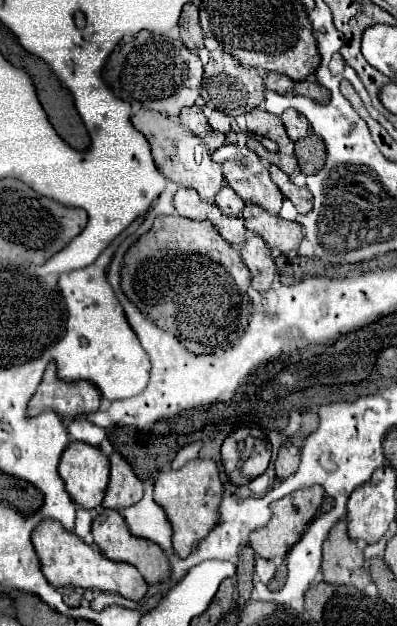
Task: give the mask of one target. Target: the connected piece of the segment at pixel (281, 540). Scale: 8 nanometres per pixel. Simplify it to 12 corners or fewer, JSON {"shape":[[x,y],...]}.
{"shape":[[321,486],[271,504],[265,528],[249,544],[269,560],[285,558],[317,514]]}

